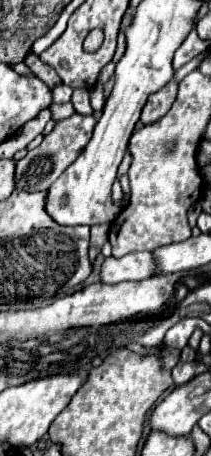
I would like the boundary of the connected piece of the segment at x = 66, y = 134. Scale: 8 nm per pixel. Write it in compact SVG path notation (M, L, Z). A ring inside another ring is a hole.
M74 113L72 117L58 121L54 131L48 133L38 147L28 151L28 155L16 163L16 189L46 191L66 171L66 167L70 167L78 159L82 149L92 139L94 125L96 119L92 115L80 115L80 113Z

